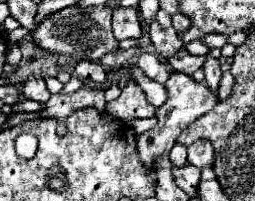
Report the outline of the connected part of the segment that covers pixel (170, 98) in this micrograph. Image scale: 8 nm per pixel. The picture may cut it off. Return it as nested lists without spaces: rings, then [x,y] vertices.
[[[173,72],[169,76],[169,80],[165,82],[165,88],[167,88],[167,100],[161,108],[157,108],[157,118],[159,118],[159,124],[143,134],[137,136],[137,152],[139,152],[139,160],[143,162],[145,170],[149,176],[155,178],[155,160],[163,154],[167,154],[175,142],[177,142],[177,136],[191,124],[195,122],[197,118],[201,118],[203,114],[207,114],[215,104],[217,104],[217,96],[205,86],[205,84],[199,84],[195,82],[191,76],[183,74],[183,72]]]

